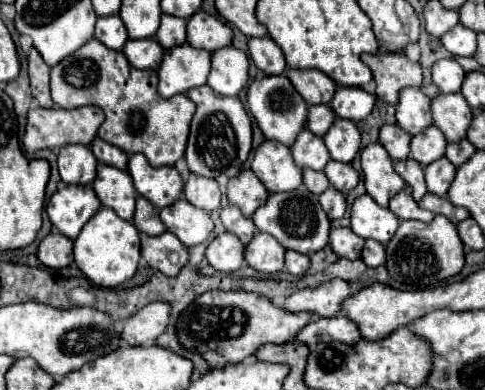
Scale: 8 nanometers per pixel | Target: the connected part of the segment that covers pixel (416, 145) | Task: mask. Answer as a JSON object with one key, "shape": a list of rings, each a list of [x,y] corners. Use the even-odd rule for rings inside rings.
{"shape":[[[431,125],[411,139],[411,157],[419,161],[419,165],[427,167],[429,163],[445,155],[445,145],[447,141],[443,133],[435,125]]]}

